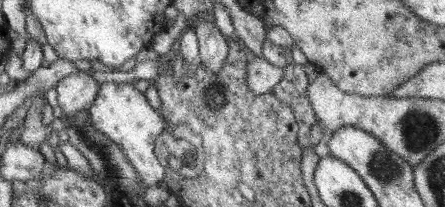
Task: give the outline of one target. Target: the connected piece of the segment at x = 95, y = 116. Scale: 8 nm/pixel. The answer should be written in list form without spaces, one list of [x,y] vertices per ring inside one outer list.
[[[110,80],[100,84],[98,94],[88,110],[96,130],[103,132],[123,150],[138,171],[140,182],[143,182],[148,188],[162,181],[165,172],[153,152],[153,146],[157,136],[167,129],[170,123],[163,114],[158,113],[147,102],[143,92],[136,89],[133,83]]]

